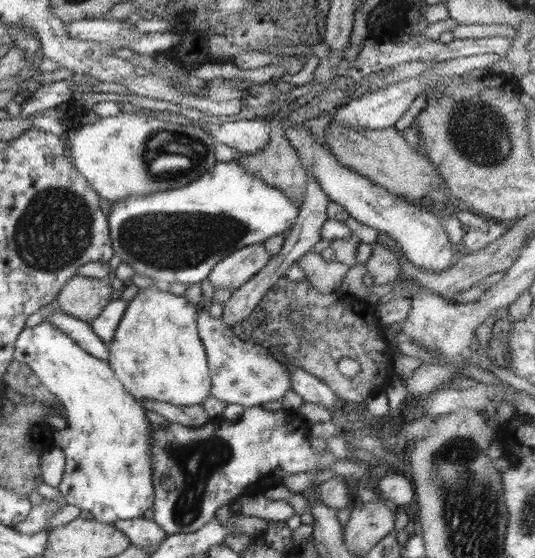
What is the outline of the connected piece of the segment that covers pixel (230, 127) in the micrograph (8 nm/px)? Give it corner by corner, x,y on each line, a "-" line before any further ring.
227,119
221,124
208,125
207,132
215,141
247,154
265,148
270,141
270,131
265,119

